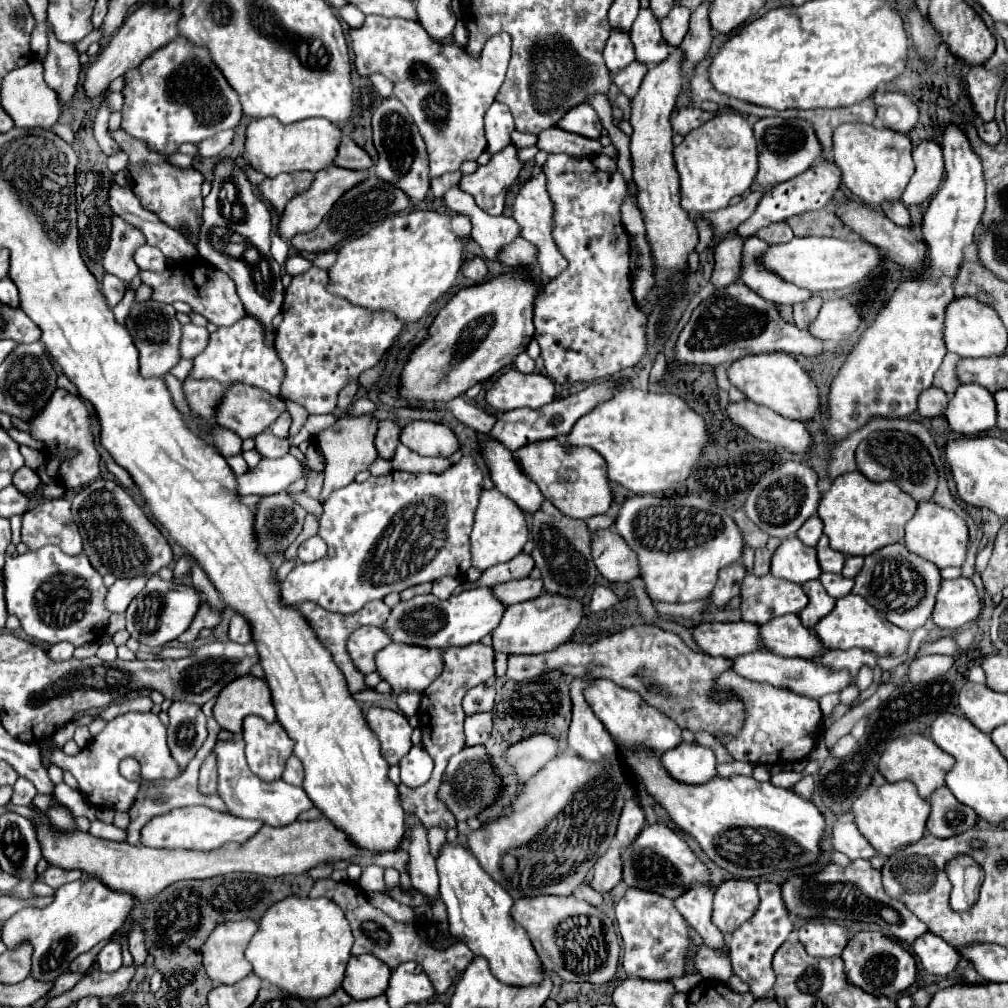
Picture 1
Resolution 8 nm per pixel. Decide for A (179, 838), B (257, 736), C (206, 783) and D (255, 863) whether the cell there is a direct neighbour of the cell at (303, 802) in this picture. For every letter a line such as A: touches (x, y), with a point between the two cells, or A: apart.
A: touches (245, 817)
B: touches (250, 768)
C: touches (217, 770)
D: touches (281, 825)

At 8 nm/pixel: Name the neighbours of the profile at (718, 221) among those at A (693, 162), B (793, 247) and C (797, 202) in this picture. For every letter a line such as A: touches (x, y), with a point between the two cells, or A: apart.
A: touches (713, 211)
B: apart
C: touches (753, 211)

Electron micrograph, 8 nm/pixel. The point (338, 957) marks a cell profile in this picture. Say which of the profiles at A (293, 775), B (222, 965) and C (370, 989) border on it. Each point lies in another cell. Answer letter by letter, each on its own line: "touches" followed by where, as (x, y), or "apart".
A: apart
B: touches (253, 935)
C: touches (344, 970)

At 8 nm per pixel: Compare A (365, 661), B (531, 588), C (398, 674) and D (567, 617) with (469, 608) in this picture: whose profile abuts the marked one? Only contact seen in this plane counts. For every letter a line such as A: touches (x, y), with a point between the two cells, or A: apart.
A: touches (387, 634)
B: touches (498, 597)
C: touches (417, 645)
D: touches (501, 620)

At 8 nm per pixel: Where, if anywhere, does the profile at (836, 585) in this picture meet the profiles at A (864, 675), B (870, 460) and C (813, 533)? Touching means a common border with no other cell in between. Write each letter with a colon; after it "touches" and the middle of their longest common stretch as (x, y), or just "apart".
A: apart
B: apart
C: apart

